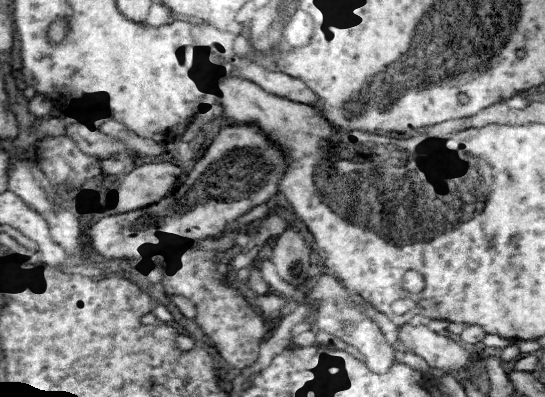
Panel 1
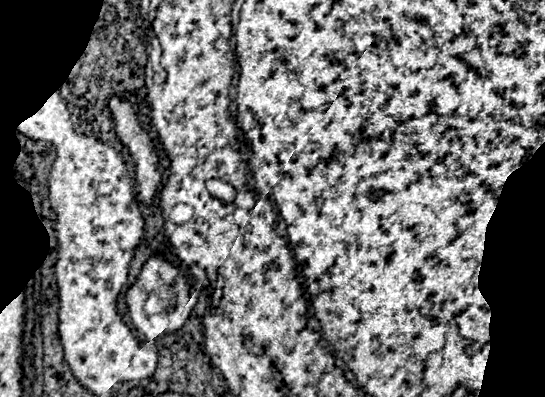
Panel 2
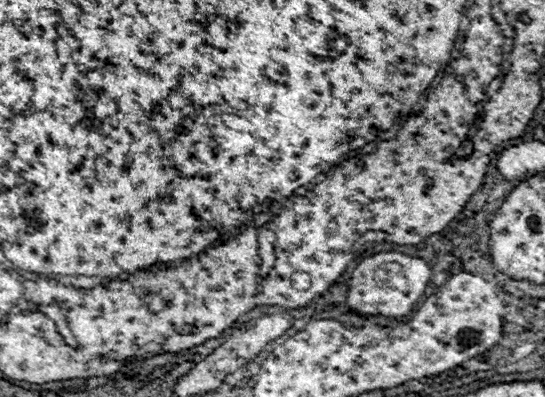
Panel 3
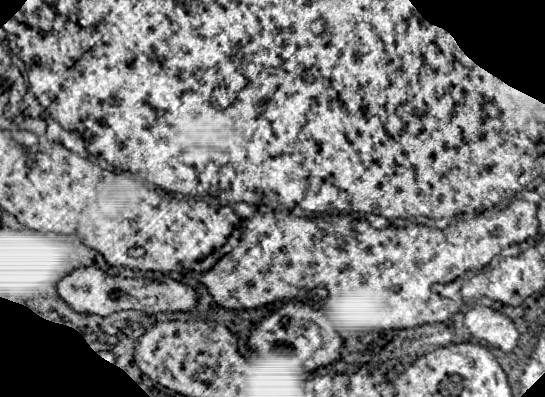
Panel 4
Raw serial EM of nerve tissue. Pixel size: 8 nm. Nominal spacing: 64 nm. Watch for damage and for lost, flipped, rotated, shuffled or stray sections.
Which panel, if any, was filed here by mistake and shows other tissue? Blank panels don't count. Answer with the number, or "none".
1

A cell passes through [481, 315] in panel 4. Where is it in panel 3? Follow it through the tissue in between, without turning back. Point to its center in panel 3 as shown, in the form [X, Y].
[532, 156]

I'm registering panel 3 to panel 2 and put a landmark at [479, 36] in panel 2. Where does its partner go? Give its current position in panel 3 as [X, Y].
[71, 44]

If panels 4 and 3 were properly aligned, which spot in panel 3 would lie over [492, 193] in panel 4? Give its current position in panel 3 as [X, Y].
[438, 54]

